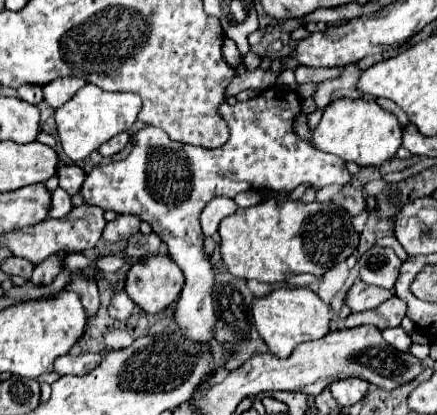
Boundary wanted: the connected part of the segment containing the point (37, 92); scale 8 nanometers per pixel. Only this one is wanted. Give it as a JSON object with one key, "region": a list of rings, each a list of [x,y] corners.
{"region":[[[21,85],[17,91],[19,91],[19,97],[27,103],[37,105],[37,103],[43,101],[43,91],[41,91],[39,85]]]}

